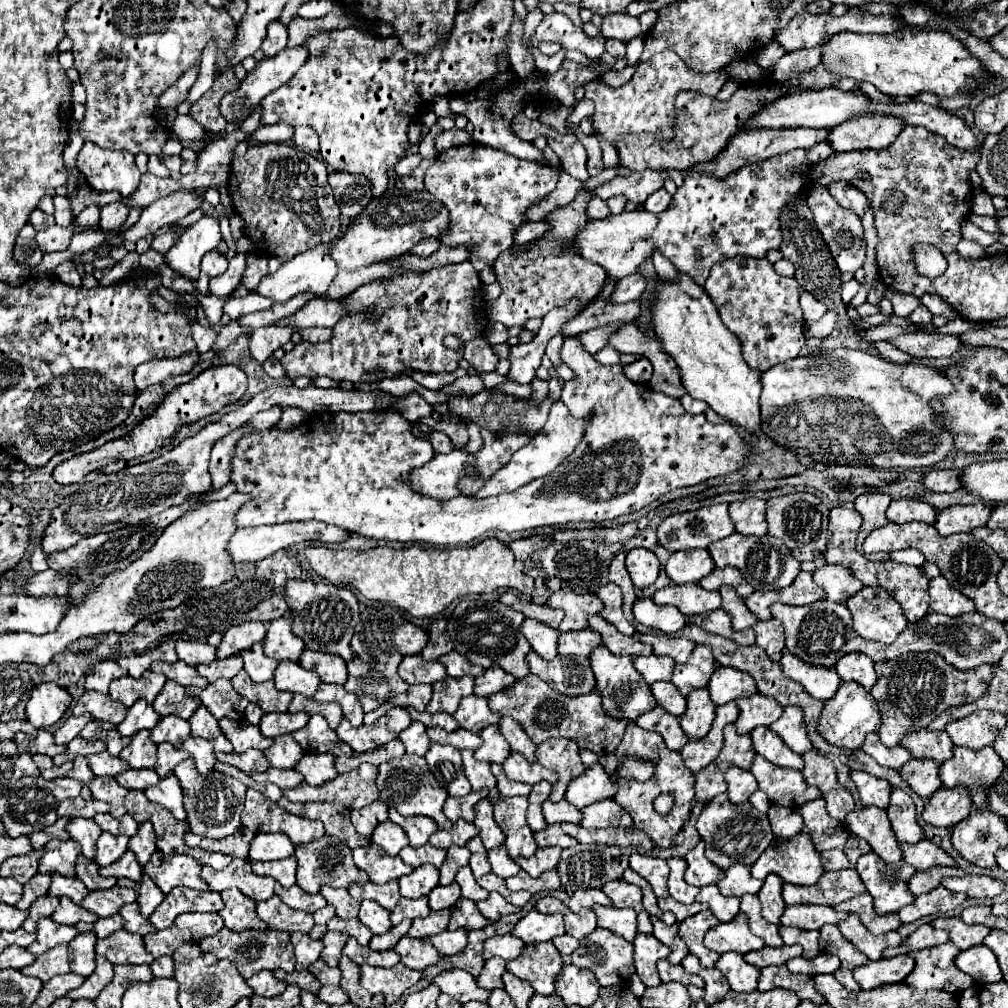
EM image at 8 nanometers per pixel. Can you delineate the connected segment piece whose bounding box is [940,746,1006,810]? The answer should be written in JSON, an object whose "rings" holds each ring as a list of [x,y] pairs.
{"rings":[[[992,746],[976,752],[954,748],[954,756],[940,766],[940,780],[946,788],[968,788],[974,806],[978,810],[990,810],[988,792],[1004,768],[1006,764]]]}

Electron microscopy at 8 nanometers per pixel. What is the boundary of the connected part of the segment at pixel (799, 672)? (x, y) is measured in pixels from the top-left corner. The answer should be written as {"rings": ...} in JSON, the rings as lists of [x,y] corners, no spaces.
{"rings":[[[786,648],[782,650],[780,666],[790,680],[800,682],[810,696],[824,700],[824,702],[836,694],[836,690],[840,688],[840,682],[842,682],[834,668],[808,666],[806,662],[802,662],[794,654],[790,654]]]}

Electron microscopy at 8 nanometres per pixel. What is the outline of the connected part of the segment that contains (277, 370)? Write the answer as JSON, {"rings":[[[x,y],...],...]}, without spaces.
{"rings":[[[270,356],[264,364],[262,364],[262,368],[268,376],[272,376],[272,378],[282,378],[284,376],[284,370],[282,370],[282,365],[274,356]]]}

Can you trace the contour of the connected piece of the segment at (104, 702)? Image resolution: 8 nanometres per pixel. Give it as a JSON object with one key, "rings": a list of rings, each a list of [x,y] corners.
{"rings":[[[92,690],[92,692],[84,692],[78,700],[78,704],[74,706],[76,716],[80,716],[84,712],[90,712],[96,720],[104,720],[104,722],[110,722],[110,724],[120,724],[126,716],[126,706],[122,702],[110,700],[110,696],[96,694]]]}

